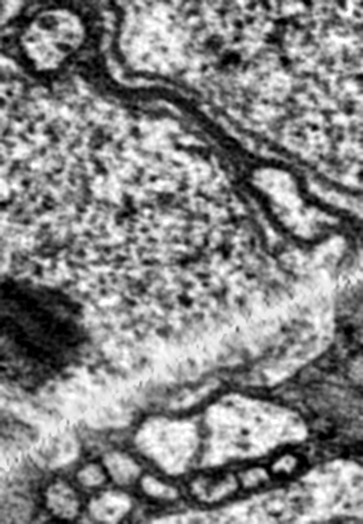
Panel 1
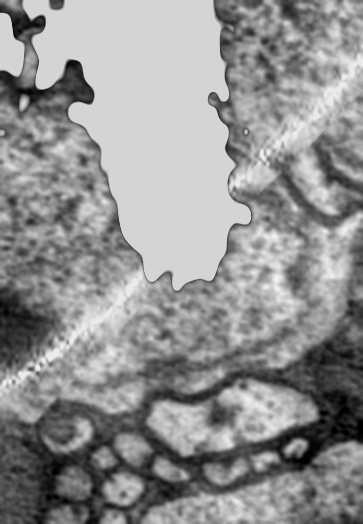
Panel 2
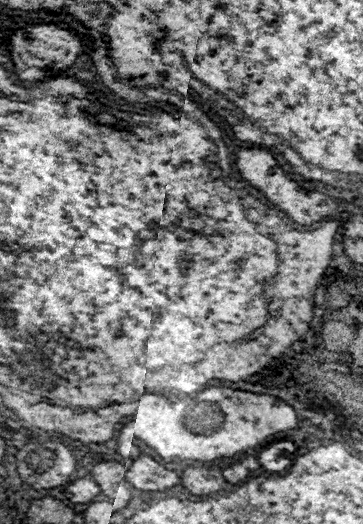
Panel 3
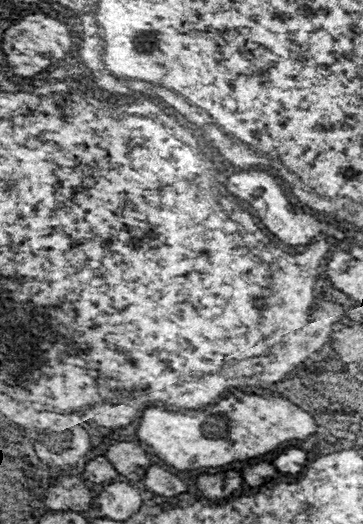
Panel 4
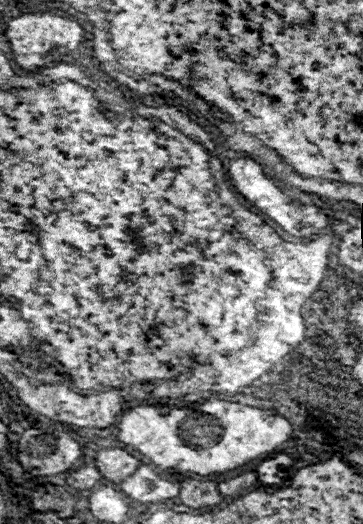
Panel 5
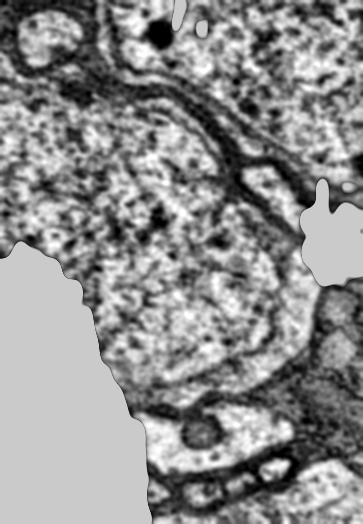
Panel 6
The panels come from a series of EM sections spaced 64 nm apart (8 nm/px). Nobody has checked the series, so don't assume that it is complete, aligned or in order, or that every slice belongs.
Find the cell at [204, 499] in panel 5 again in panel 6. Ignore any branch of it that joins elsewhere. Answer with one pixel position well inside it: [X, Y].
[201, 494]

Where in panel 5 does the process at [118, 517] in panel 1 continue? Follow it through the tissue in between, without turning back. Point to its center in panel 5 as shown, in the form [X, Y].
[107, 504]

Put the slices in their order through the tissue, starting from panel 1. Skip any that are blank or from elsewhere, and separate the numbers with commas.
1, 2, 4, 6, 3, 5

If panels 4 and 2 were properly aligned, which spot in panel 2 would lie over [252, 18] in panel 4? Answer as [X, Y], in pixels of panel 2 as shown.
[248, 31]

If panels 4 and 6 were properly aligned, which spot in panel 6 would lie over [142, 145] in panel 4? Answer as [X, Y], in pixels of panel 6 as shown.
[157, 137]

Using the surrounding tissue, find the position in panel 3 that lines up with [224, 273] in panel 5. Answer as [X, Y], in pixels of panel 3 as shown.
[226, 260]

